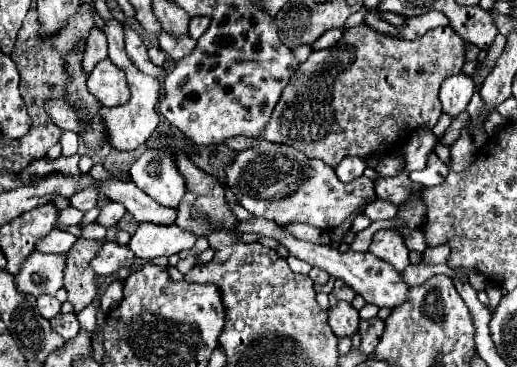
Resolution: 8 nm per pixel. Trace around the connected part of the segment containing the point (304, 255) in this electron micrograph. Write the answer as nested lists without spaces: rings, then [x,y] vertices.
[[[251,218],[251,220],[243,220],[243,222],[237,222],[237,226],[233,228],[235,234],[259,234],[259,236],[265,236],[265,238],[275,238],[277,242],[281,242],[287,250],[289,250],[289,256],[295,256],[299,260],[305,260],[307,264],[311,266],[317,266],[317,268],[323,268],[327,270],[331,276],[335,278],[341,278],[345,280],[347,286],[351,286],[357,294],[361,294],[365,298],[365,302],[371,302],[371,304],[377,304],[379,308],[387,306],[387,308],[395,308],[399,306],[401,302],[405,302],[407,298],[407,284],[401,280],[401,274],[397,270],[393,270],[393,266],[389,263],[375,258],[373,254],[369,252],[353,252],[353,250],[347,250],[347,252],[339,252],[335,246],[319,246],[319,244],[309,244],[309,242],[303,242],[299,238],[295,238],[285,226],[279,226],[267,218]]]

